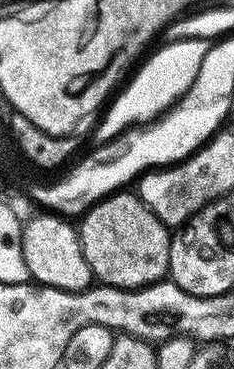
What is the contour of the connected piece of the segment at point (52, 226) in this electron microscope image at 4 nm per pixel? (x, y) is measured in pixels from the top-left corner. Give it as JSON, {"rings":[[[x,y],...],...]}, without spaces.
{"rings":[[[37,213],[33,220],[26,222],[21,229],[21,240],[23,241],[23,261],[27,261],[27,269],[32,282],[42,287],[54,287],[64,291],[86,291],[94,286],[93,270],[87,265],[87,257],[83,257],[81,248],[81,237],[76,226],[73,227],[68,218],[52,213]]]}

